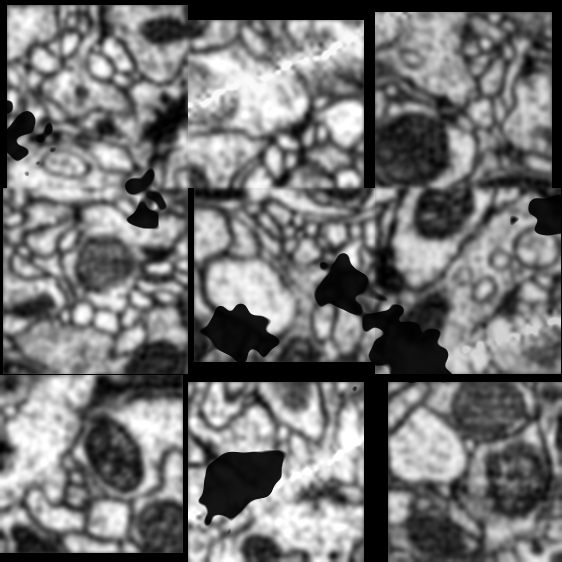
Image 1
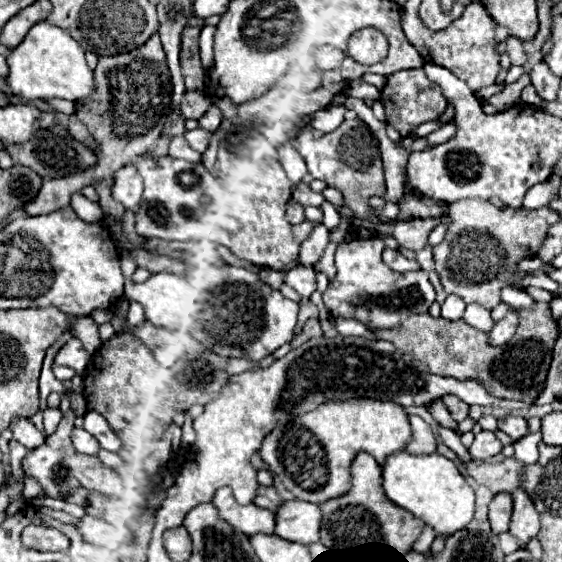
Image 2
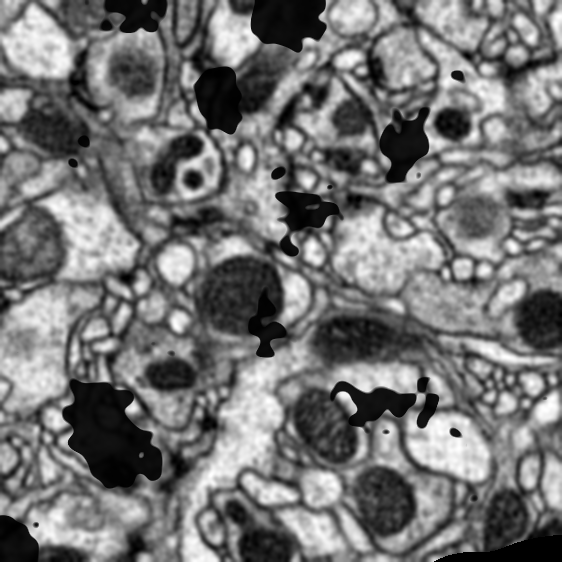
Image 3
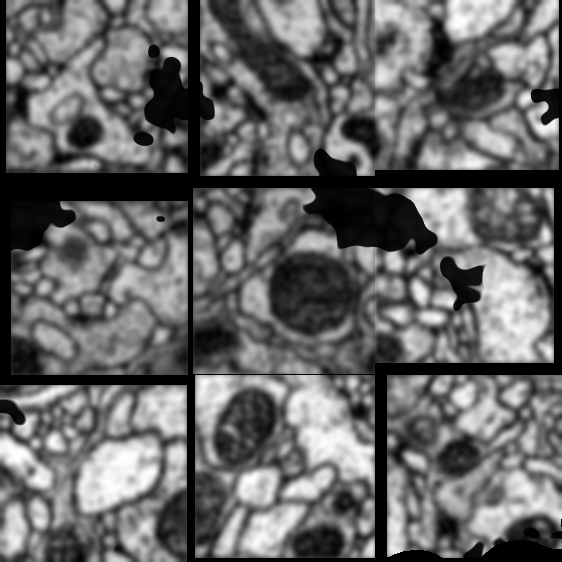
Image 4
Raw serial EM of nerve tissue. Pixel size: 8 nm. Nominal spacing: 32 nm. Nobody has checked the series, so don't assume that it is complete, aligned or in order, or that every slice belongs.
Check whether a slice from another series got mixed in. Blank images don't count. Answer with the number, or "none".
none

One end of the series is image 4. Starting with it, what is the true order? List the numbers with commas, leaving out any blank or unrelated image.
4, 3, 1, 2

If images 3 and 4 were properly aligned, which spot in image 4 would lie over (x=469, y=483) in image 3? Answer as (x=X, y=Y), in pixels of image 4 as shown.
(x=98, y=515)

